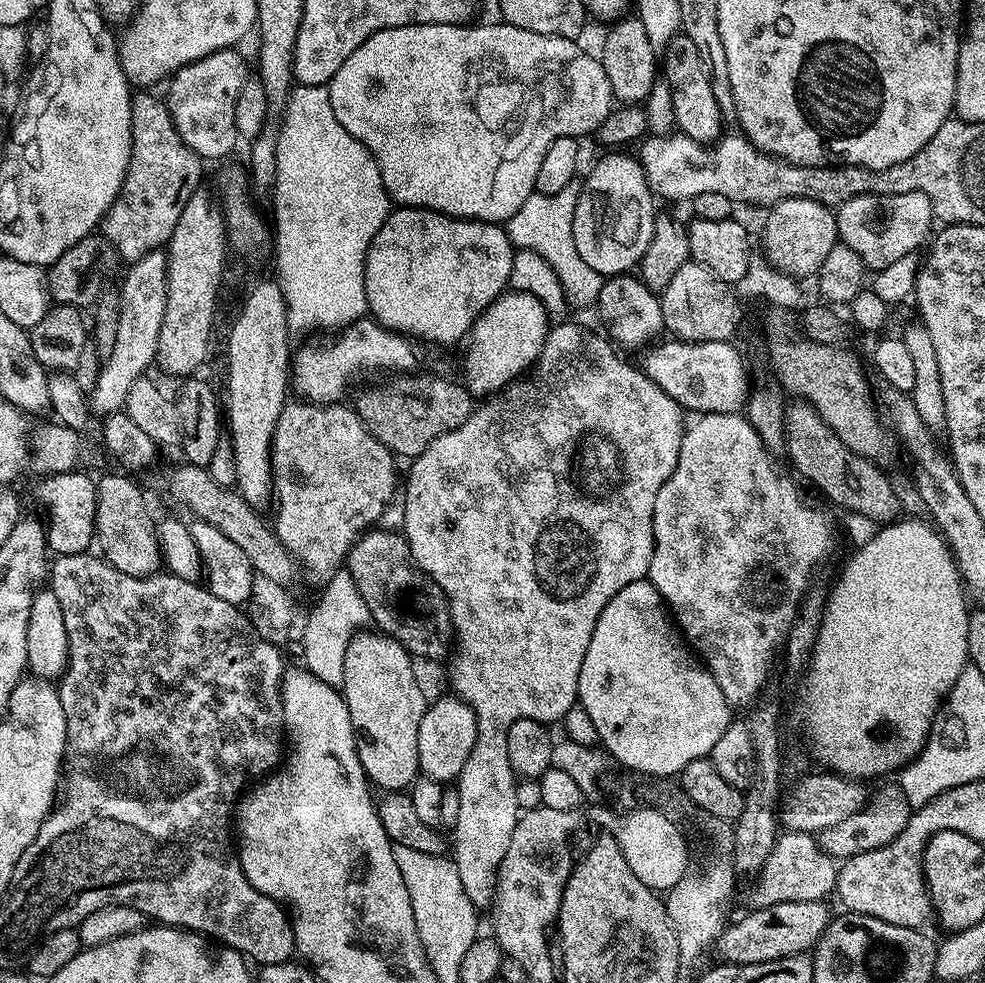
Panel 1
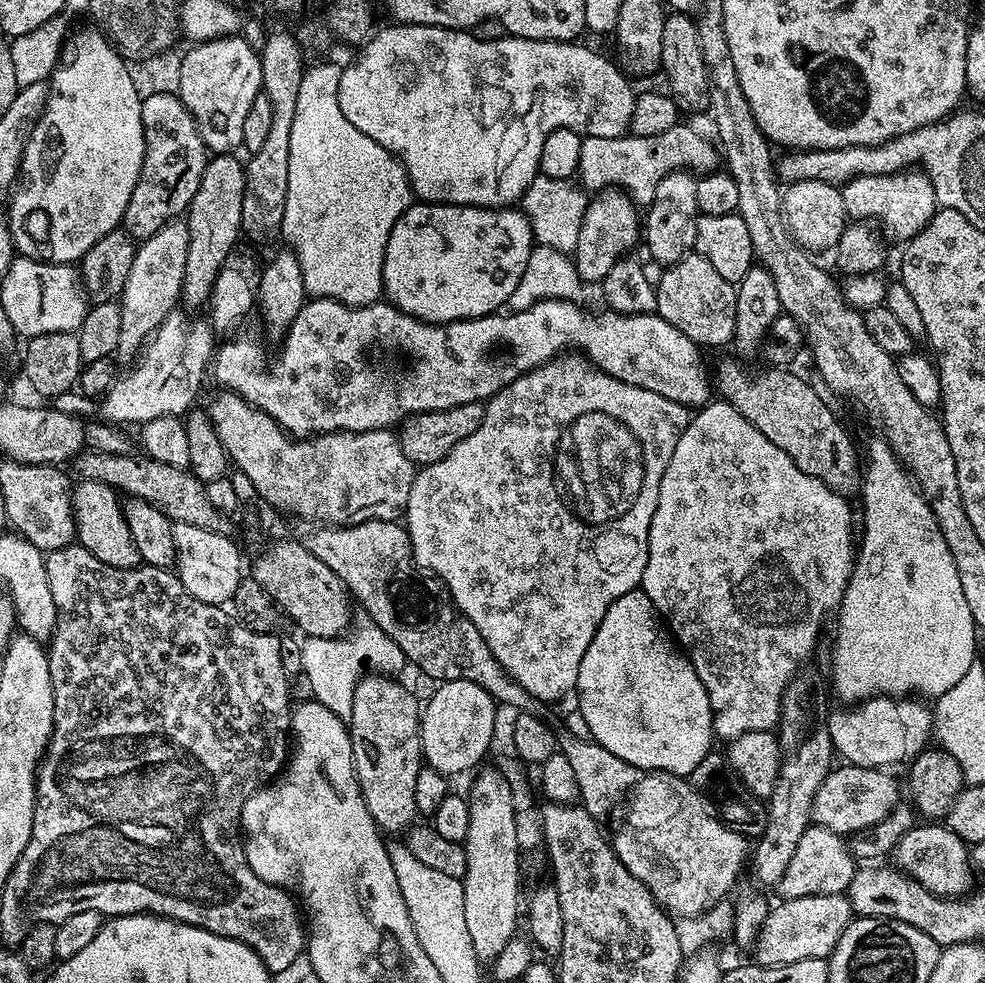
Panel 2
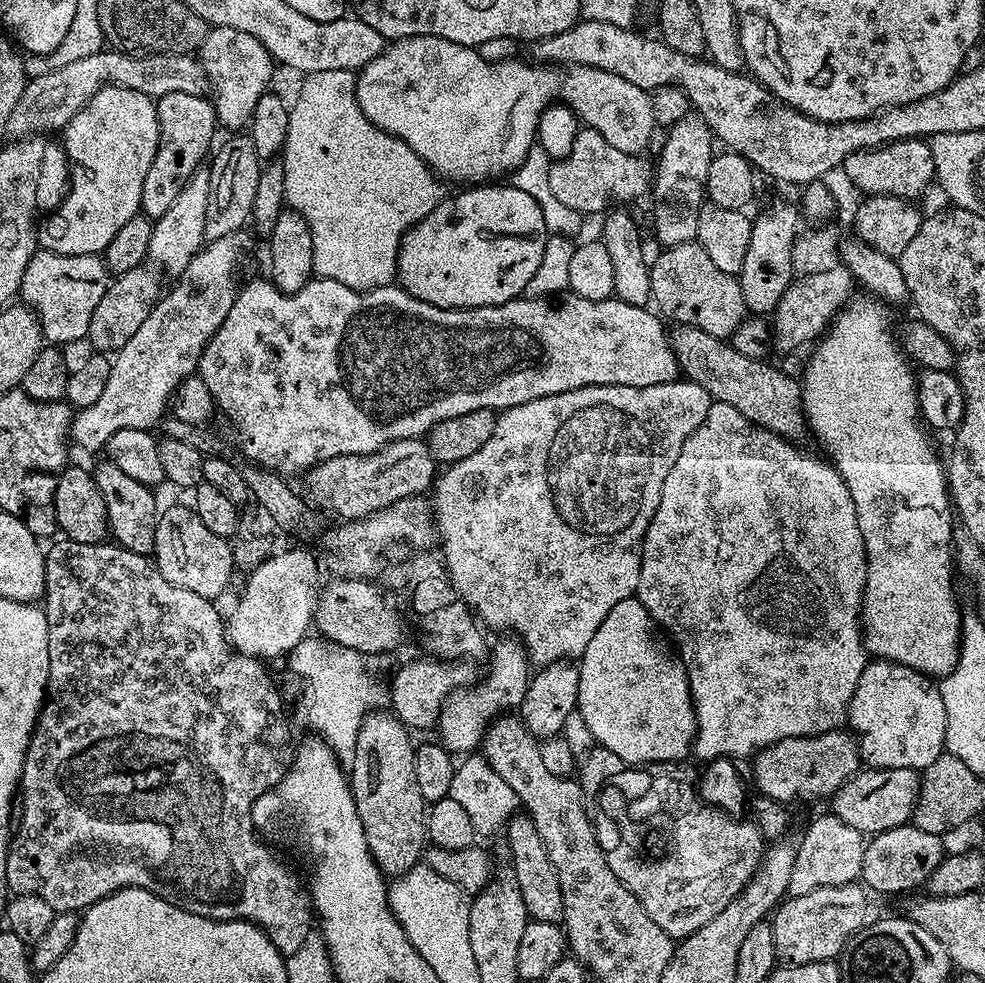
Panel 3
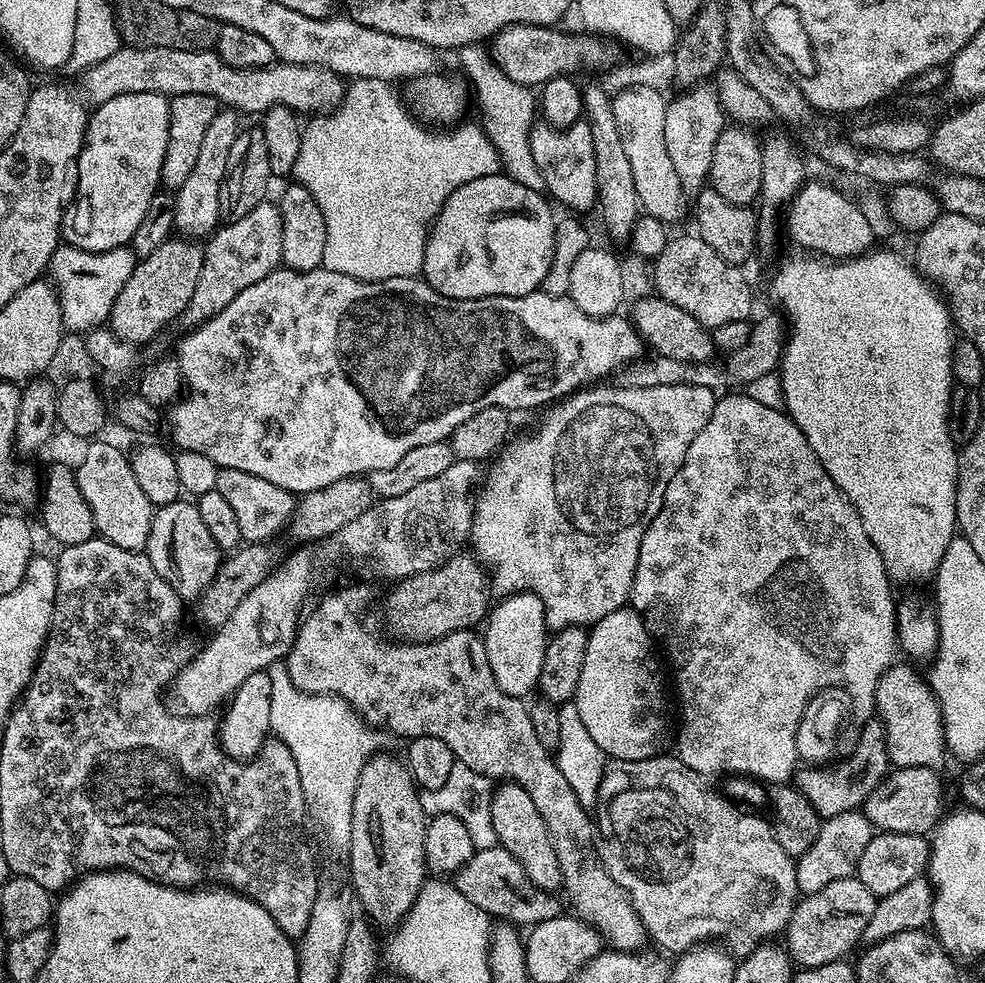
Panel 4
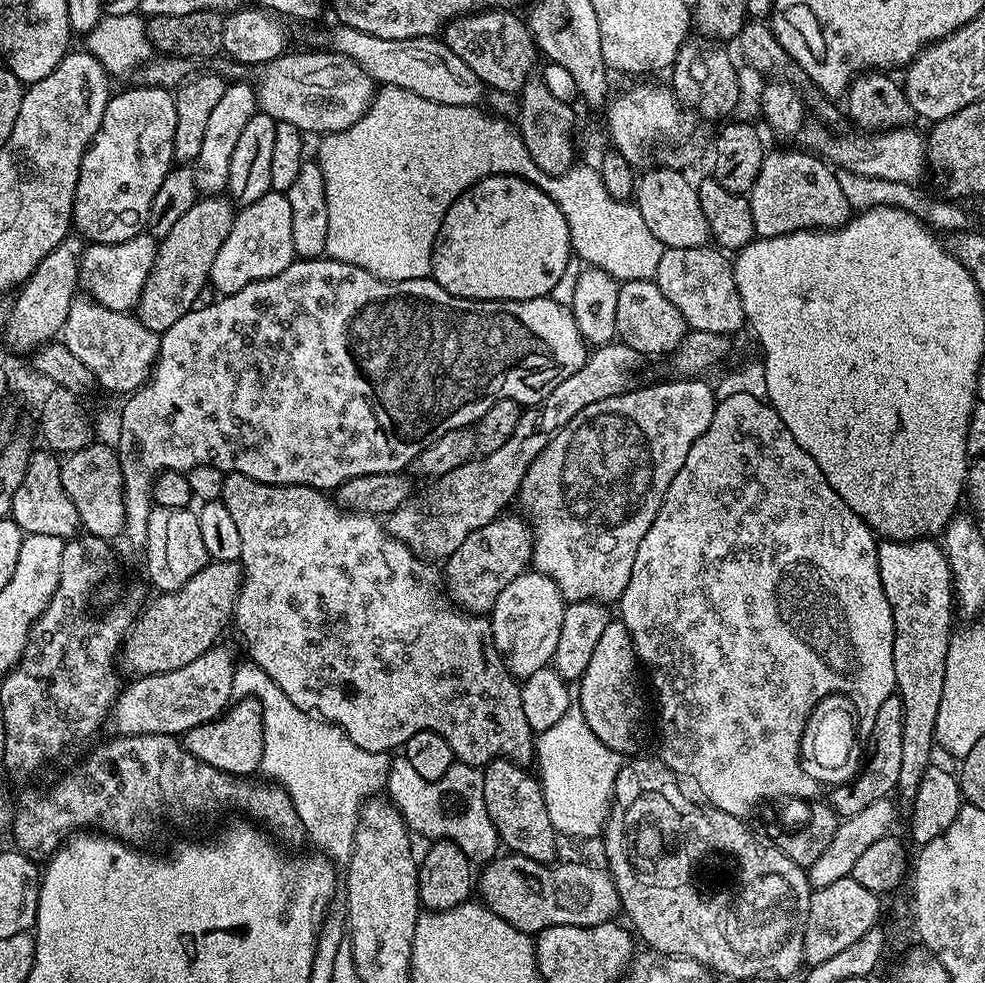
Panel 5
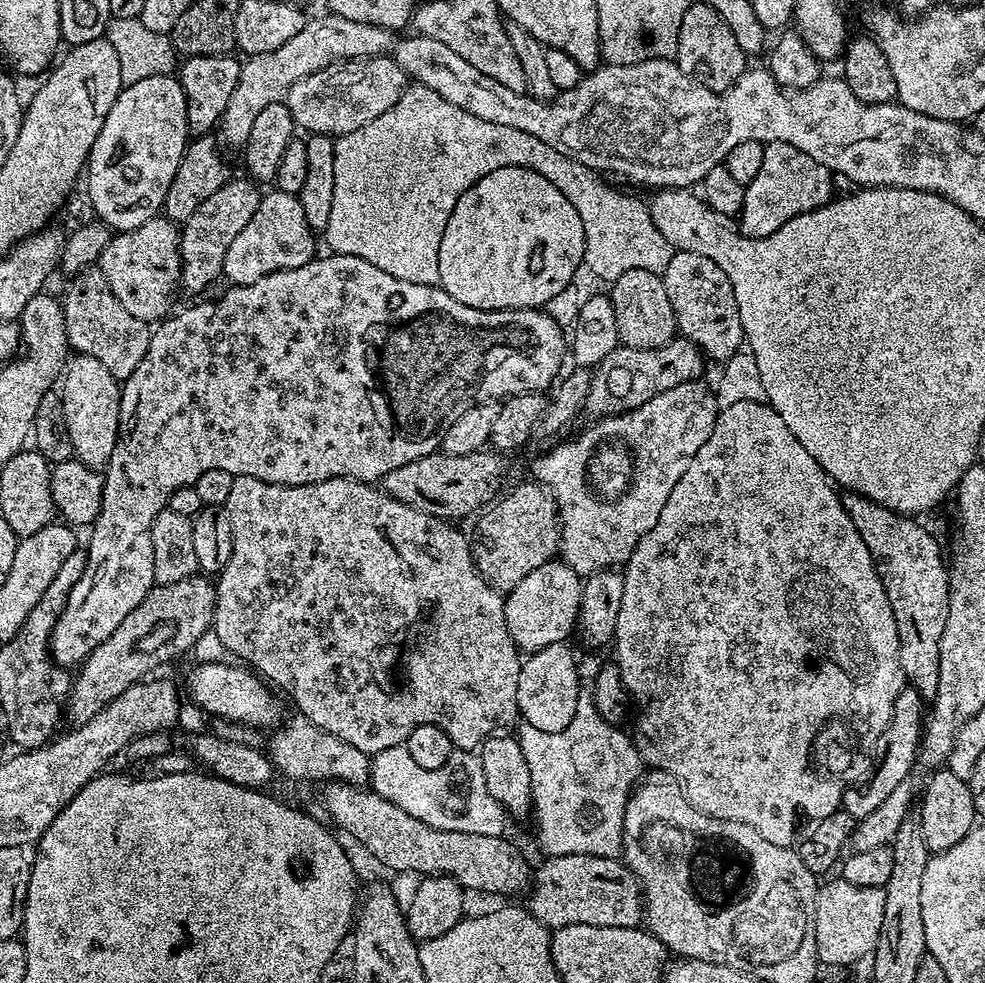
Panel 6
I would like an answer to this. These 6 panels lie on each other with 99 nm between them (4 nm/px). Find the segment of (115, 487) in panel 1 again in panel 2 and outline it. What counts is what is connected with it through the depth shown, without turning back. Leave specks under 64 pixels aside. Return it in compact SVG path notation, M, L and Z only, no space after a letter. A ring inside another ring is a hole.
M81 479L80 485L71 489L72 514L76 518L78 542L86 550L115 568L134 568L141 563L138 546L132 537L124 516L121 497L117 489L97 480Z

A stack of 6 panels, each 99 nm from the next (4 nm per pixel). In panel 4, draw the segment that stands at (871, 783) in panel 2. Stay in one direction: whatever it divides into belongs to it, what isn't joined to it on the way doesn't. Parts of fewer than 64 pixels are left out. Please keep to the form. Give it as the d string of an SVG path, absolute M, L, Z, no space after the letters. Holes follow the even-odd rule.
M915 765L912 768L899 768L889 771L884 781L868 795L868 801L862 805L864 817L872 823L873 829L880 832L897 832L927 837L945 815L944 788L940 785L939 771L935 767Z

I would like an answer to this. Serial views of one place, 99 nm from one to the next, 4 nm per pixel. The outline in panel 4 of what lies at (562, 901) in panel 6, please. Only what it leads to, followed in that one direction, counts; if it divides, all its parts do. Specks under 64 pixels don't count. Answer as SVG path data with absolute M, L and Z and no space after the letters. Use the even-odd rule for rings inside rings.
M499 846L476 851L470 862L466 862L466 866L462 866L454 873L454 883L456 889L469 902L474 902L474 906L478 906L478 910L500 922L531 926L559 916L562 912L559 902L556 901L557 897L534 886L534 882L526 878L526 870L522 870L518 858L514 858L510 850Z

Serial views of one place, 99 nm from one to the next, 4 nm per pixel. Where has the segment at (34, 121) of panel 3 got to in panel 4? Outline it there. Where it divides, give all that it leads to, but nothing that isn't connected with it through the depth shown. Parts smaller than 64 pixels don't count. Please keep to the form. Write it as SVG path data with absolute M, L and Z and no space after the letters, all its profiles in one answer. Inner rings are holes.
M121 46L110 58L90 66L79 77L84 87L82 96L93 105L110 102L110 98L118 98L126 94L158 94L173 97L182 94L206 94L220 101L221 105L235 110L237 113L256 112L262 114L274 106L286 106L297 114L327 114L333 112L344 101L345 81L336 72L328 68L319 68L309 64L285 64L273 62L266 68L235 68L225 62L215 50L206 52L187 52L186 50L166 50L165 48L130 48Z

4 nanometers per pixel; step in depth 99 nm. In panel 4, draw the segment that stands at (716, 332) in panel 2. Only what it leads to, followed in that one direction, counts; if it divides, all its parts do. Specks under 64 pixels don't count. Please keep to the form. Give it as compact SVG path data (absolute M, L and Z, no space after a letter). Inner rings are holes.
M699 234L669 239L665 248L652 265L652 276L656 279L655 291L666 302L682 306L686 314L694 314L698 322L711 330L725 322L748 320L752 312L752 292L748 280L737 265L726 262L716 251L710 250Z

